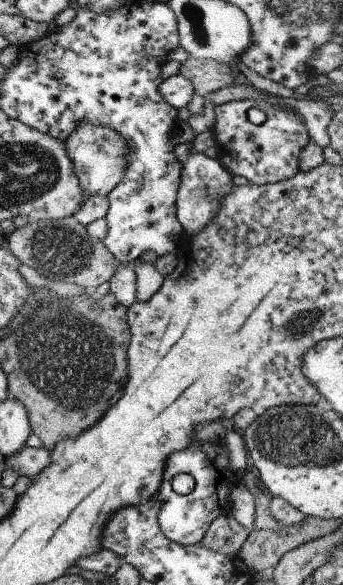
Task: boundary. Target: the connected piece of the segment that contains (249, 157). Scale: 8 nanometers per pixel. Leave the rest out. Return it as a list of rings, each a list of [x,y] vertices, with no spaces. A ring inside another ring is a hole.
[[[252,99],[234,100],[214,107],[214,125],[212,129],[212,138],[214,147],[217,149],[217,161],[222,168],[230,175],[238,175],[244,177],[253,185],[262,186],[265,184],[274,184],[278,181],[292,177],[298,173],[298,156],[302,147],[308,141],[309,136],[305,129],[301,116],[297,113],[290,113],[286,109],[278,109],[272,107],[270,103],[258,105],[257,101]],[[249,108],[261,108],[266,115],[264,123],[253,125],[247,119],[247,111]]]

